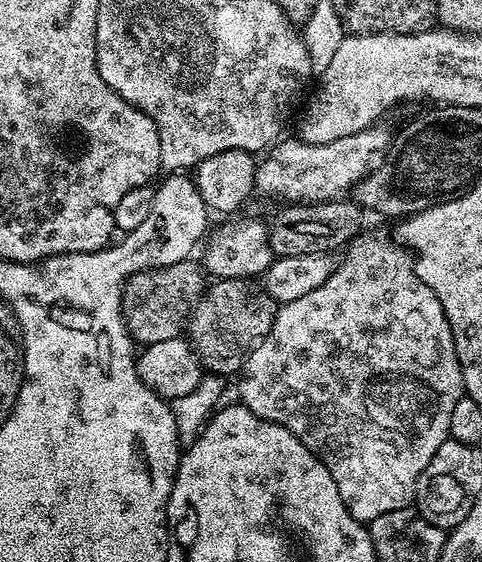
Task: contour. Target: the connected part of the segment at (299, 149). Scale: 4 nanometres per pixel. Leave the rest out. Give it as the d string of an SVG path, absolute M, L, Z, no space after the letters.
M372 126L357 134L337 138L337 142L309 144L298 138L283 138L258 161L255 169L256 193L284 196L291 204L323 204L327 200L342 200L361 178L370 174L391 146L392 133L383 126Z

